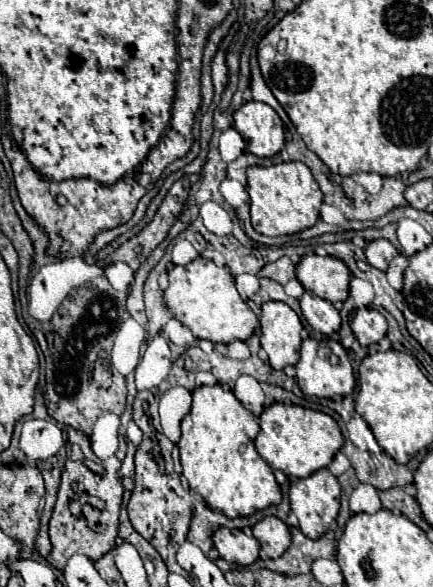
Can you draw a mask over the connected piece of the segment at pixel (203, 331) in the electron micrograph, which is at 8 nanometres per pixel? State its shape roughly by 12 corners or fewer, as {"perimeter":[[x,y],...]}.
{"perimeter":[[171,266],[165,302],[197,338],[259,326],[225,266]]}

